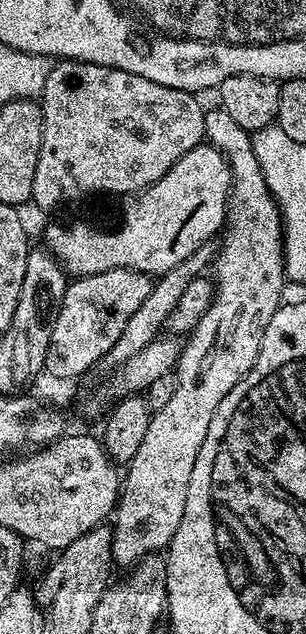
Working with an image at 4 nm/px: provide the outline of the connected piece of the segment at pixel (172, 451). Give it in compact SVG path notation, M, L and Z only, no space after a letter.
M208 108L204 111L204 137L207 145L222 152L232 173L226 225L214 259L216 274L214 273L212 303L183 343L174 371L174 389L170 400L166 400L166 408L153 413L150 428L146 428L146 437L142 439L138 453L134 460L126 464L120 497L114 511L116 526L111 527L112 561L117 567L131 568L146 555L163 551L172 542L174 532L182 520L182 512L186 508L190 472L194 472L194 460L198 460L202 440L206 440L206 432L210 432L210 420L214 420L214 412L218 404L222 404L230 388L234 388L234 384L238 384L252 371L252 366L260 355L262 340L266 336L266 324L270 324L274 312L282 305L283 298L280 297L284 294L284 286L286 287L284 220L280 217L278 204L262 176L262 168L252 147L249 131L234 124L233 118L224 110Z

